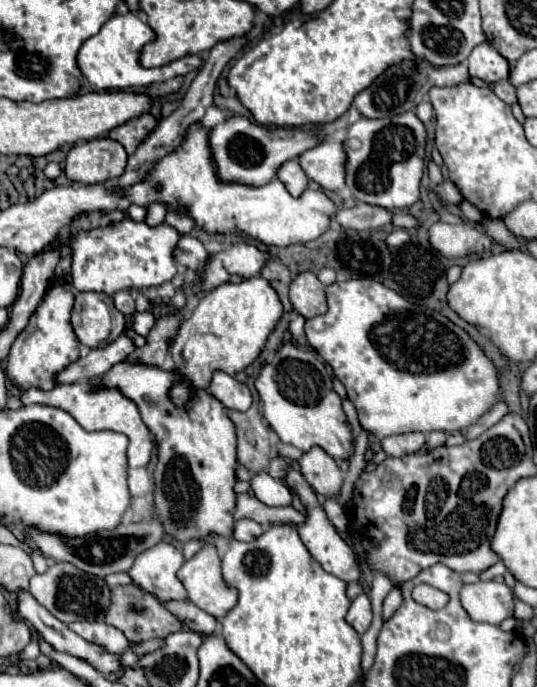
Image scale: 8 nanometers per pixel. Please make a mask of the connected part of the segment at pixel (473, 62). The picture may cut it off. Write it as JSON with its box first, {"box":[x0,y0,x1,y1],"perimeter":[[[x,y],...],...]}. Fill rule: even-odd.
{"box":[468,42,508,84],"perimeter":[[[488,42],[472,50],[472,54],[468,56],[468,68],[472,78],[480,78],[490,84],[508,78],[508,62],[498,52],[494,52]]]}

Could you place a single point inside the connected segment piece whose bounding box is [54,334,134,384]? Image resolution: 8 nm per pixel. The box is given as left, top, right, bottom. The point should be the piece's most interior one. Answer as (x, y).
(100, 360)

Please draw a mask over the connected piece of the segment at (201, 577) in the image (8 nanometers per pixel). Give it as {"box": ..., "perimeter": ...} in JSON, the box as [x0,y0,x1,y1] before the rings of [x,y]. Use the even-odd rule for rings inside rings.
{"box":[178,544,236,620],"perimeter":[[[204,544],[178,570],[178,580],[188,592],[188,600],[216,620],[222,620],[236,604],[236,592],[222,580],[220,558],[214,544]]]}

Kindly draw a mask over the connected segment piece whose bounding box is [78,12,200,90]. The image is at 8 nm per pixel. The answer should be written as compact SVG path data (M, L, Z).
M132 12L126 16L112 16L96 36L90 36L80 52L78 52L78 66L82 74L88 78L88 82L100 90L122 90L122 88L140 88L150 86L154 82L164 82L174 76L184 76L190 70L196 70L200 66L200 56L184 56L178 58L166 66L160 68L144 68L140 64L140 52L142 48L154 40L154 32L148 24L144 24L138 16Z

